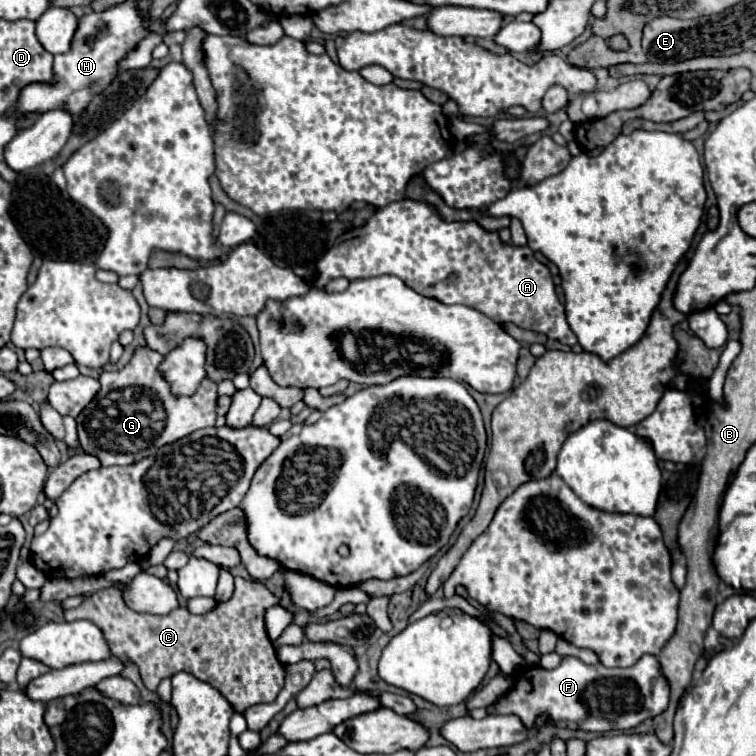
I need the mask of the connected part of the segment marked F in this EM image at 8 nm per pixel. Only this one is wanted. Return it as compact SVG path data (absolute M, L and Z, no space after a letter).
M643 655L633 667L627 669L607 669L601 663L587 665L575 657L563 657L557 669L545 671L541 667L531 667L517 677L515 687L501 697L497 703L489 705L489 713L501 715L519 715L527 727L533 727L535 717L539 713L547 713L557 725L571 727L571 729L585 729L585 731L609 731L609 729L633 729L647 717L655 717L665 711L669 703L669 685L665 677L659 673L659 661L653 655Z

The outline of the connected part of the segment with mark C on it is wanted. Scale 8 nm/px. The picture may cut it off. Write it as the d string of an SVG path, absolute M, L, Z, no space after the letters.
M237 577L233 597L217 603L215 609L203 615L193 615L187 607L179 607L165 617L137 613L127 609L121 591L109 587L91 593L79 607L67 609L65 621L93 621L103 631L111 653L139 667L149 691L155 691L173 673L187 671L213 685L243 715L251 705L275 701L285 681L285 665L277 659L265 631L265 611L275 605L279 605L279 597L265 583Z

